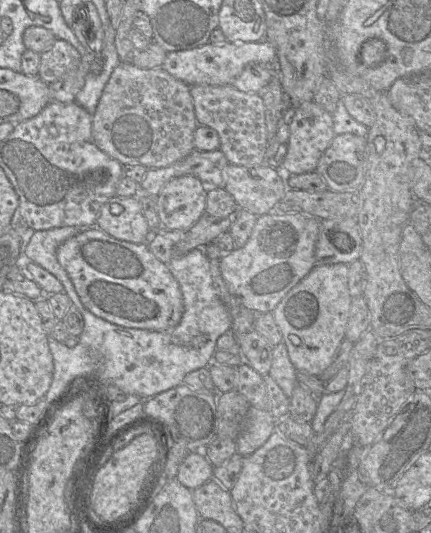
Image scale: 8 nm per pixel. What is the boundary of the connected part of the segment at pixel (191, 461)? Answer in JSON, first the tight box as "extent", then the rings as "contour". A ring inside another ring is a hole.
{"extent":[176,452,213,491],"contour":[[[190,452],[178,468],[176,480],[193,491],[213,479],[213,466],[202,453]]]}

